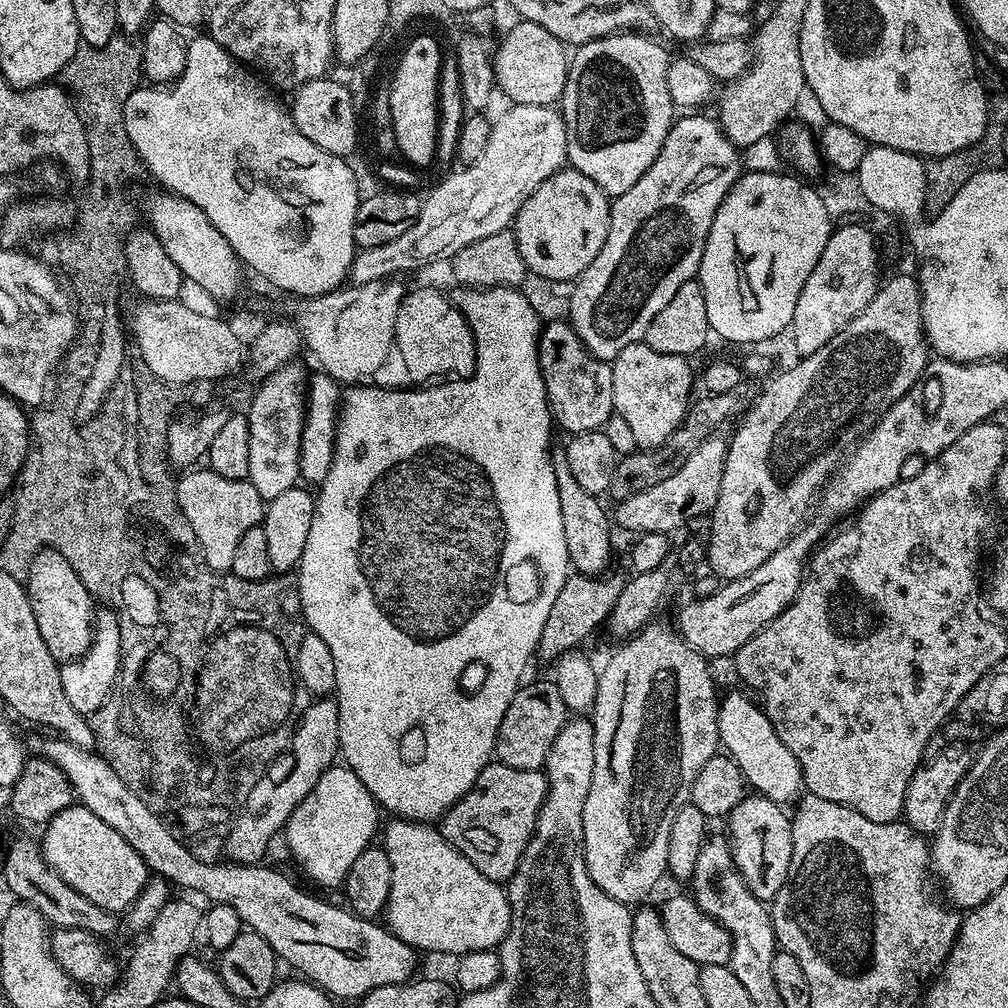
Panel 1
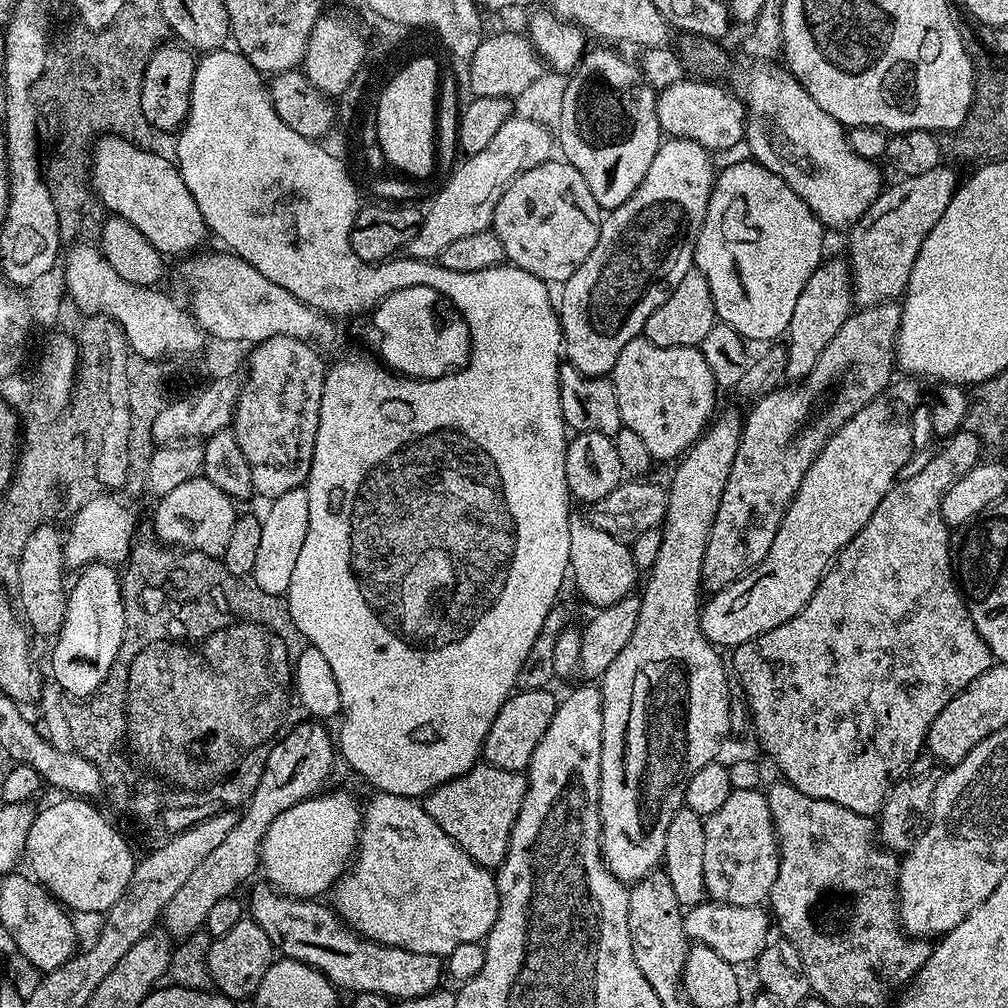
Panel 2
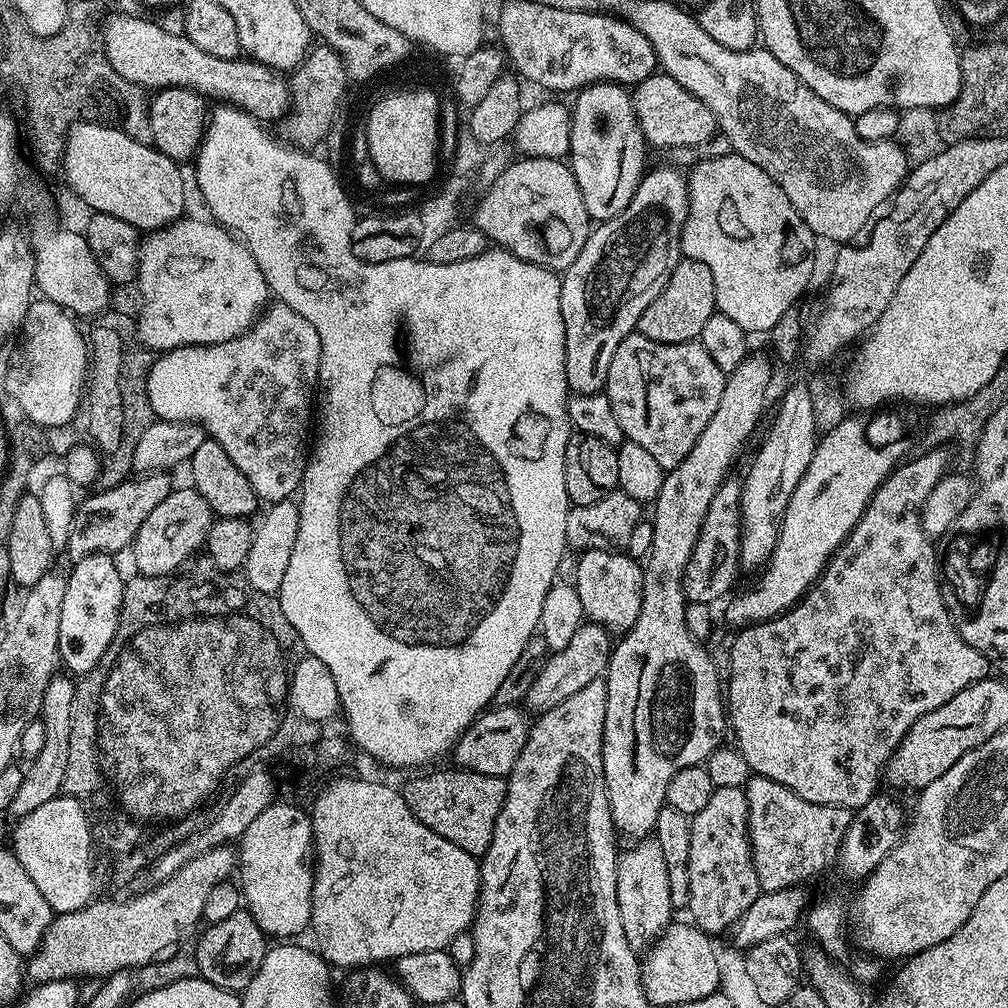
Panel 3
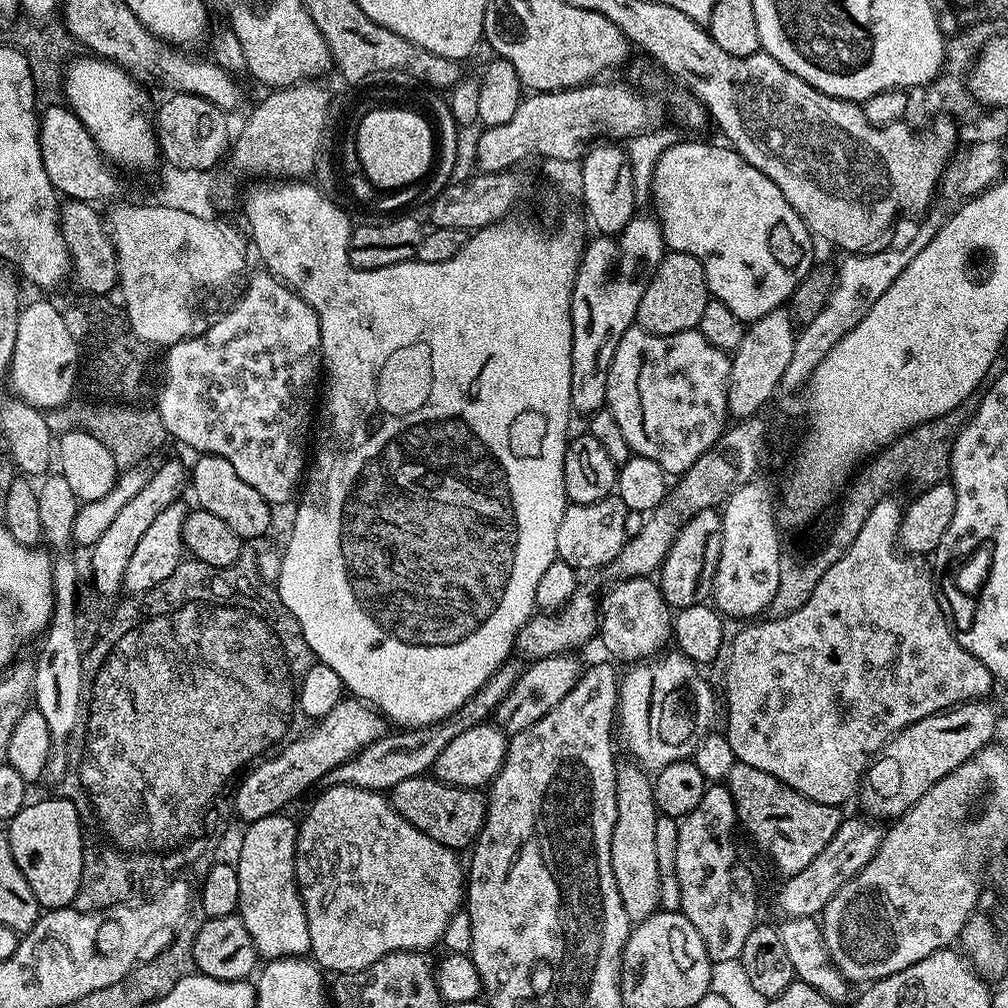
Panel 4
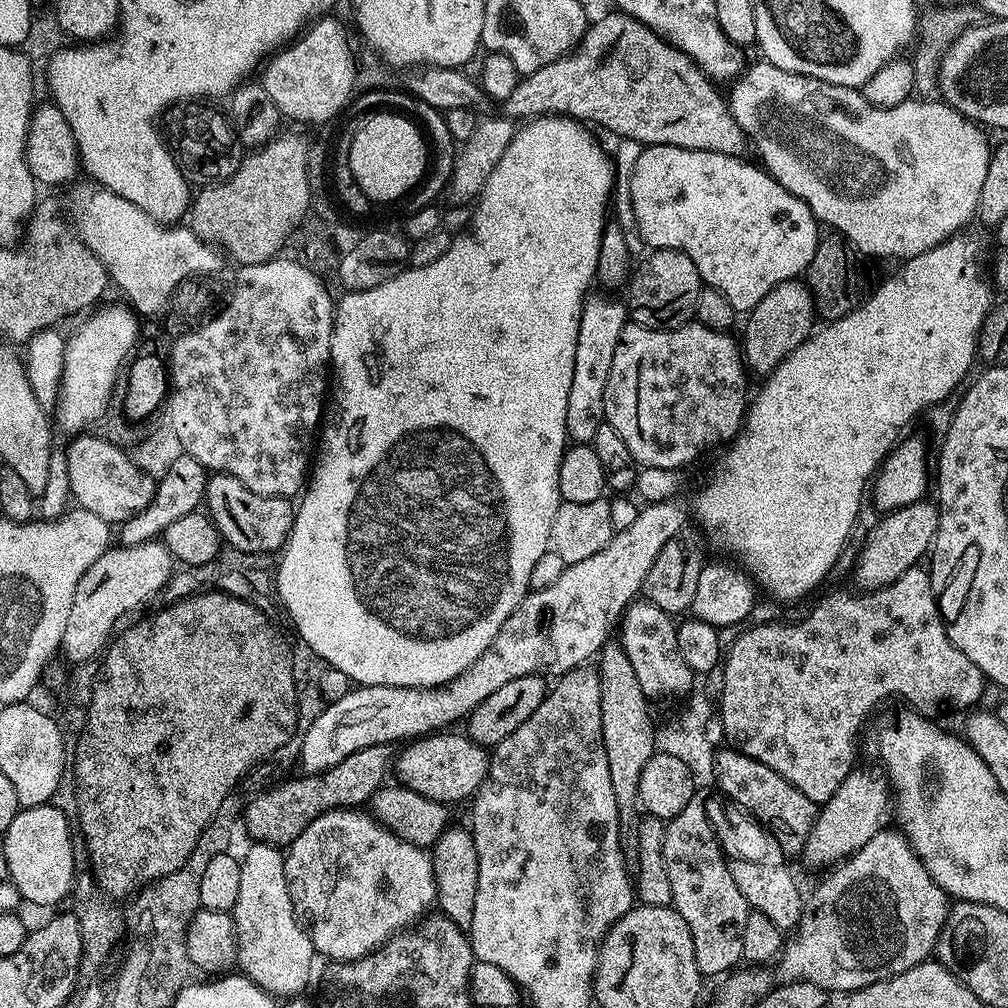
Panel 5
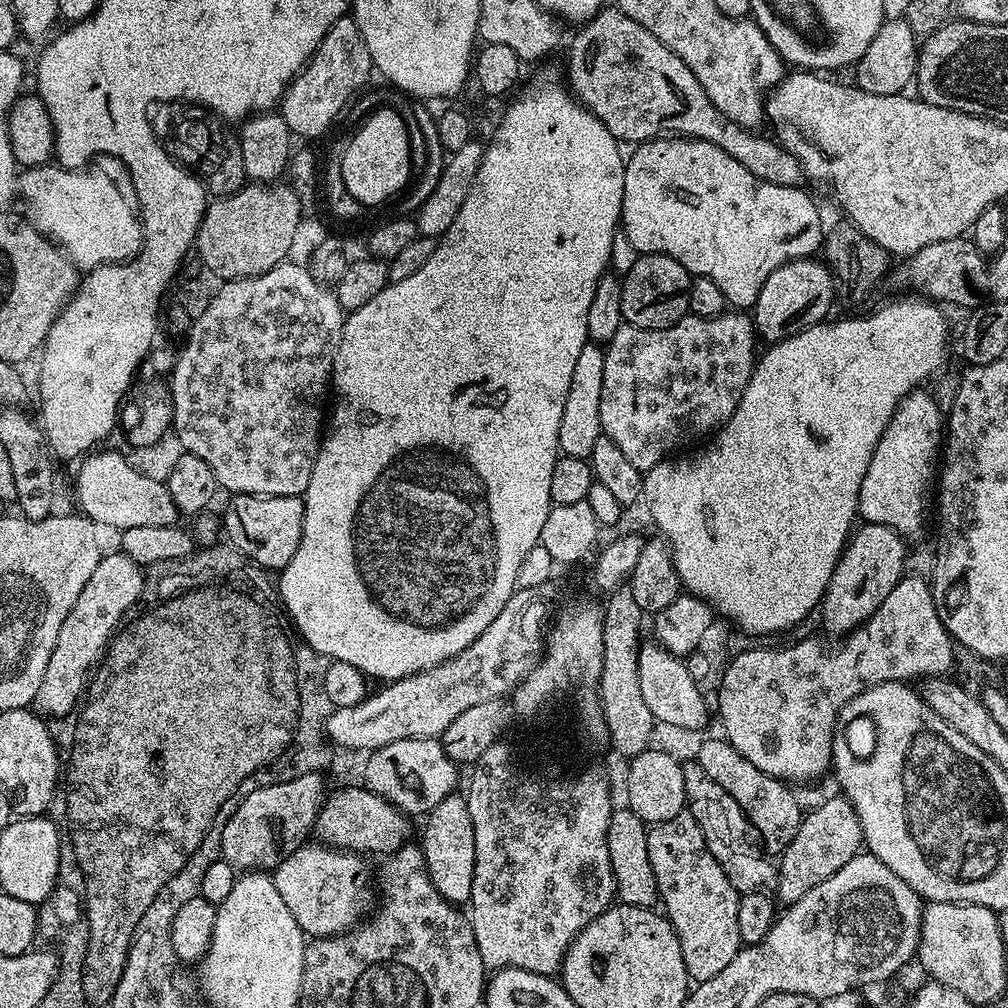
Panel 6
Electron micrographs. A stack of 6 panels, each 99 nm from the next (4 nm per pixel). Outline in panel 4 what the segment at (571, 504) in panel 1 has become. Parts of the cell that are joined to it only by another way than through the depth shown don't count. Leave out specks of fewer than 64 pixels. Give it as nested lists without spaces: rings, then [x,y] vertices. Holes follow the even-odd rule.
[[[630,576],[615,581],[617,584],[598,600],[598,640],[604,643],[604,648],[617,661],[639,662],[647,660],[659,653],[665,647],[664,643],[673,635],[673,613],[665,604],[660,585],[655,579],[646,576]]]

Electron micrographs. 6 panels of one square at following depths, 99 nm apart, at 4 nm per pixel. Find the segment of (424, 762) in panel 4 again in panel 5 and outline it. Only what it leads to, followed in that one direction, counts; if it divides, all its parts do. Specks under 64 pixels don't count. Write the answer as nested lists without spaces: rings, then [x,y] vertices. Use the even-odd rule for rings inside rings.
[[[393,745],[366,746],[366,750],[358,750],[354,754],[350,754],[350,758],[342,758],[342,762],[338,762],[338,766],[332,766],[328,771],[302,774],[300,778],[294,778],[258,795],[249,806],[247,803],[242,820],[245,820],[246,830],[252,836],[250,838],[253,841],[287,846],[314,818],[320,817],[324,812],[334,808],[356,808],[367,805],[371,801],[372,795],[384,787],[393,768]]]

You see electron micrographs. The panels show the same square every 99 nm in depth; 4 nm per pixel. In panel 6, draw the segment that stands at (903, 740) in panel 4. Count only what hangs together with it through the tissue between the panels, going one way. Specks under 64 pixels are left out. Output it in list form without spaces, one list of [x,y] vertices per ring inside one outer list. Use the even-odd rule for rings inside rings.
[[[835,794],[829,800],[824,800],[812,813],[805,815],[798,826],[798,834],[786,846],[786,850],[779,857],[778,863],[778,900],[787,906],[798,902],[802,894],[810,894],[818,882],[826,882],[830,874],[838,874],[850,858],[854,858],[861,851],[864,844],[862,826],[858,822],[858,814],[854,806],[842,794]]]

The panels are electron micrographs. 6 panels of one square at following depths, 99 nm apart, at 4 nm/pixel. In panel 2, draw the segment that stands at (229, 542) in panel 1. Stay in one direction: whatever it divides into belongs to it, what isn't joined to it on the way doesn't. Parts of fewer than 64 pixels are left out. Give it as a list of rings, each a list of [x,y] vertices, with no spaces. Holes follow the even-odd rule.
[[[202,474],[182,482],[170,494],[159,497],[156,508],[157,541],[177,549],[201,551],[202,554],[223,557],[230,533],[234,530],[234,522],[238,515],[237,501],[232,500],[214,482],[210,482]]]

